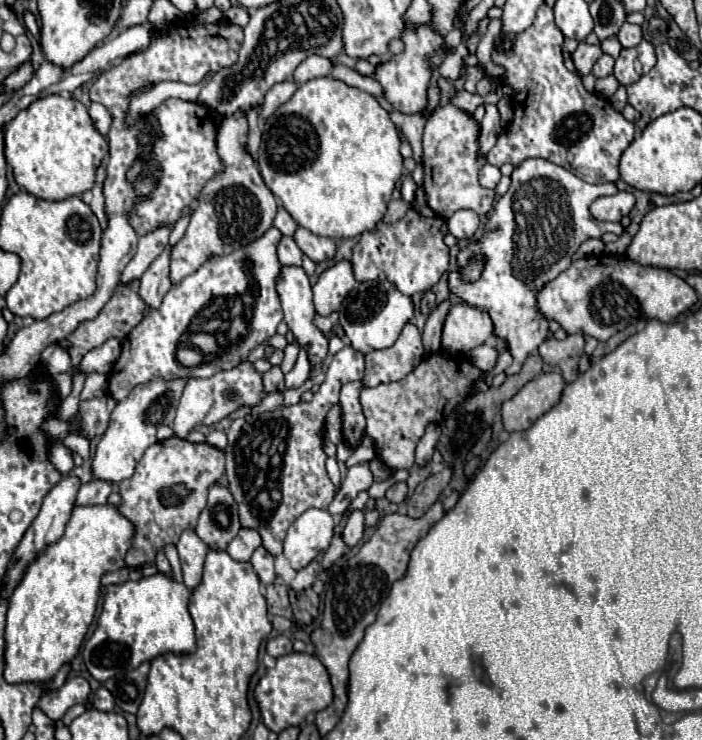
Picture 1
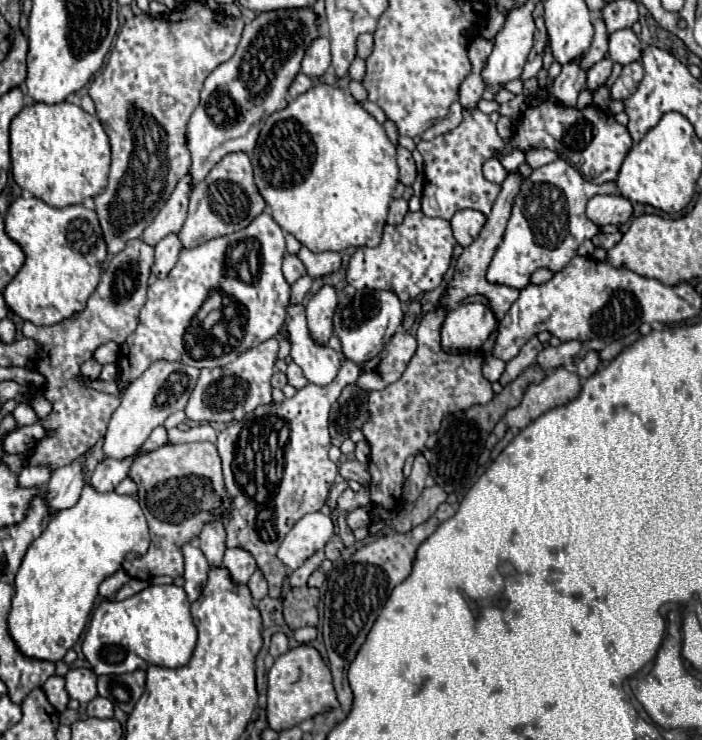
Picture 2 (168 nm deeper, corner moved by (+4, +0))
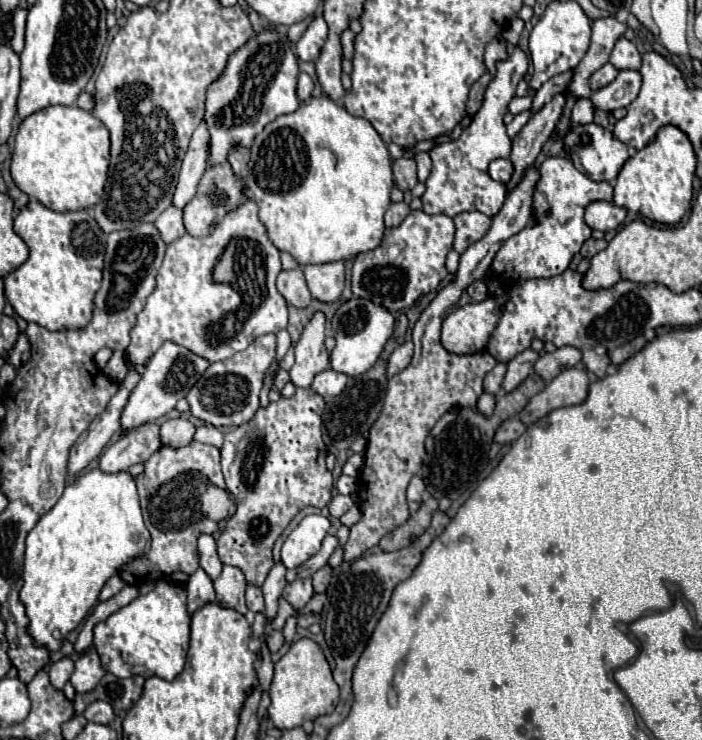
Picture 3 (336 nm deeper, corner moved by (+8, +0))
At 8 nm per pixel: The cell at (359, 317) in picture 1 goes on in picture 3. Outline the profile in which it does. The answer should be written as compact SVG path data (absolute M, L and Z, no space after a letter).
M353 298L343 302L331 320L331 330L337 342L335 350L331 352L331 368L347 376L359 376L367 372L383 352L383 346L393 334L393 328L395 316L385 310L385 306L377 306L375 302L369 302L365 298Z

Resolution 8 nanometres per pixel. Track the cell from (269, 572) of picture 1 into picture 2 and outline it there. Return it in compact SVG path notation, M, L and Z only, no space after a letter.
M255 570L255 574L249 578L249 592L253 596L253 600L261 600L267 596L267 582L265 578L261 578L261 572Z

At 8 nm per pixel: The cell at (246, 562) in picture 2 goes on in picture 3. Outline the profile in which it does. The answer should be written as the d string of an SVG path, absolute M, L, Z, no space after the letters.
M223 566L221 576L213 582L215 592L217 592L217 600L229 608L235 608L241 614L247 614L247 606L245 606L245 574L241 574L241 570L237 570L237 566Z

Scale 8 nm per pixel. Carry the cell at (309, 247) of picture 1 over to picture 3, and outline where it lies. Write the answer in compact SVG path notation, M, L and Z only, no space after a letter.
M341 260L303 266L303 274L313 298L335 302L341 296L341 290L345 286L345 264Z

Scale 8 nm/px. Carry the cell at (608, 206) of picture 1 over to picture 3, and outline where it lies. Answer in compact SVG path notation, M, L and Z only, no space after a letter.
M591 202L585 208L587 226L593 230L603 230L603 232L621 226L625 216L627 216L627 210L615 206L613 202Z

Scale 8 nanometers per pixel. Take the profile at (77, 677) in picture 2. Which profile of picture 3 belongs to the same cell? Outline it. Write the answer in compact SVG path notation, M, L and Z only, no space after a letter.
M91 648L89 654L79 656L79 660L75 662L75 670L73 670L69 682L73 684L75 692L85 694L85 692L91 692L97 686L97 682L103 678L103 674L105 674L105 670L99 662L99 656Z

